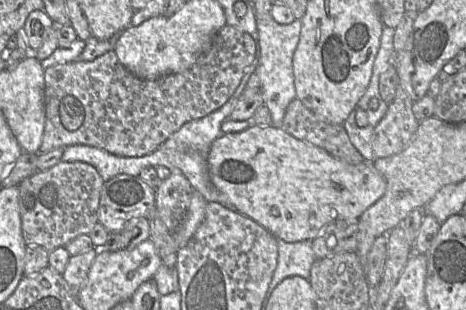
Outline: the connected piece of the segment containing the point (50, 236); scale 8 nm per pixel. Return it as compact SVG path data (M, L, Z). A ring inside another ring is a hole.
M64 162L34 173L19 185L21 231L27 246L41 246L48 252L64 247L80 235L89 235L98 223L98 208L104 180L84 162Z

